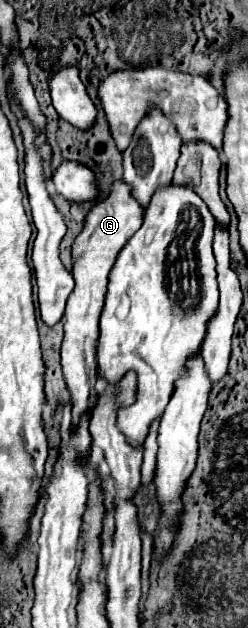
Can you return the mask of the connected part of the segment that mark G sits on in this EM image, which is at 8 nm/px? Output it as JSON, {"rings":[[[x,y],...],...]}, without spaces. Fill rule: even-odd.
{"rings":[[[116,181],[112,185],[112,193],[96,203],[90,213],[86,215],[84,229],[76,237],[72,247],[74,257],[74,281],[76,287],[68,299],[64,311],[64,341],[62,341],[62,373],[70,393],[72,403],[72,425],[76,427],[84,413],[92,415],[98,403],[98,371],[96,371],[96,345],[100,337],[100,313],[106,303],[108,291],[108,275],[116,263],[120,249],[128,243],[128,239],[140,229],[144,211],[132,199],[130,189],[124,181]]]}

